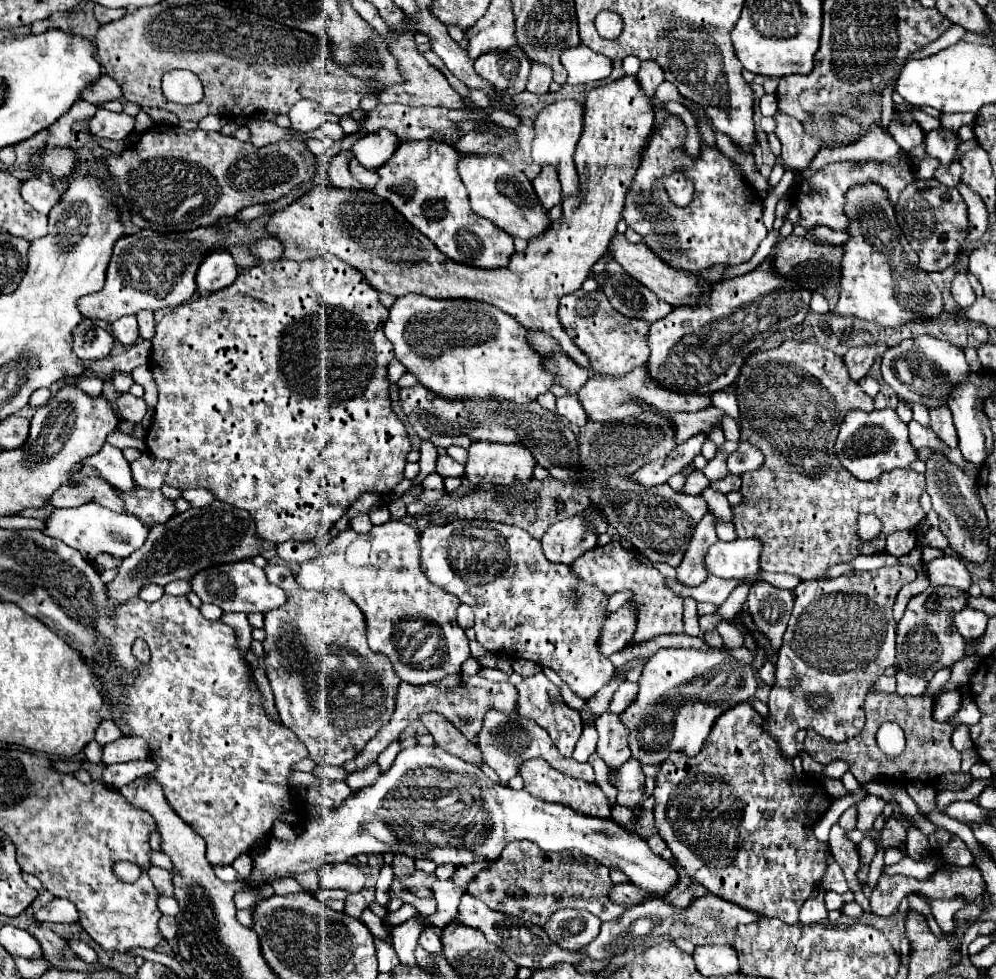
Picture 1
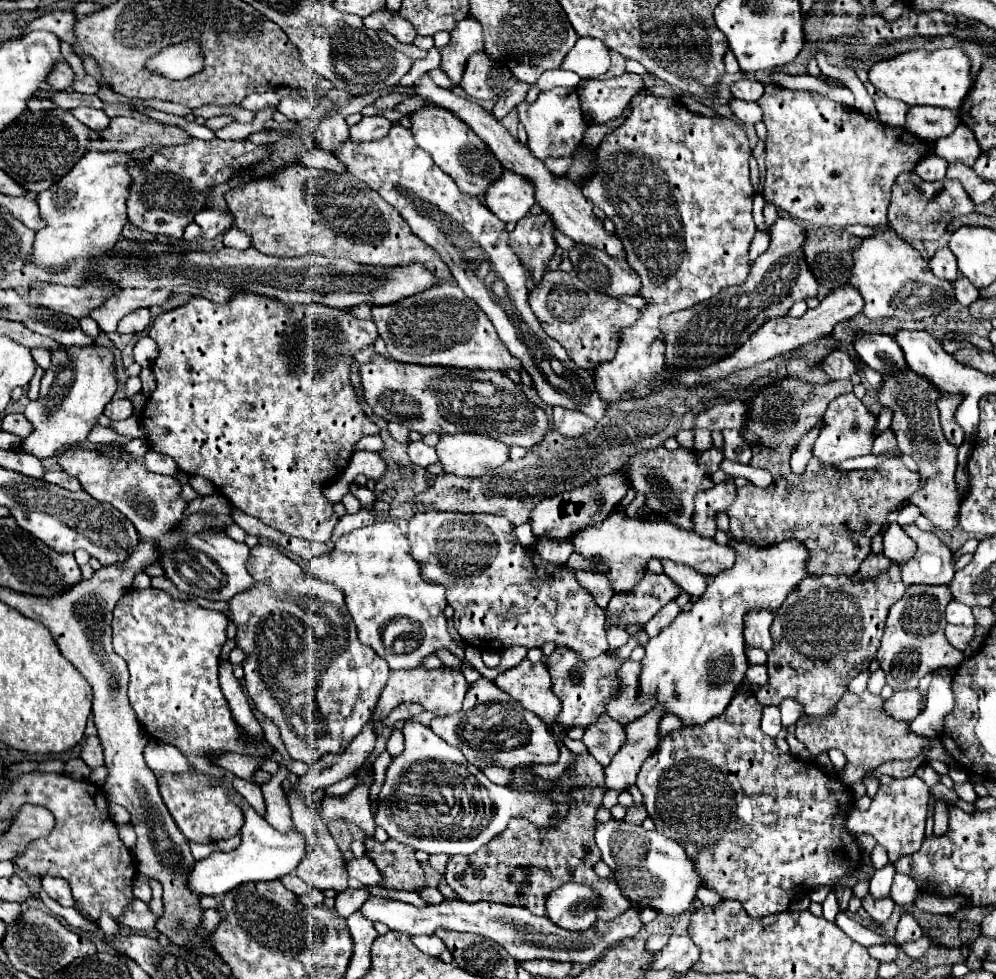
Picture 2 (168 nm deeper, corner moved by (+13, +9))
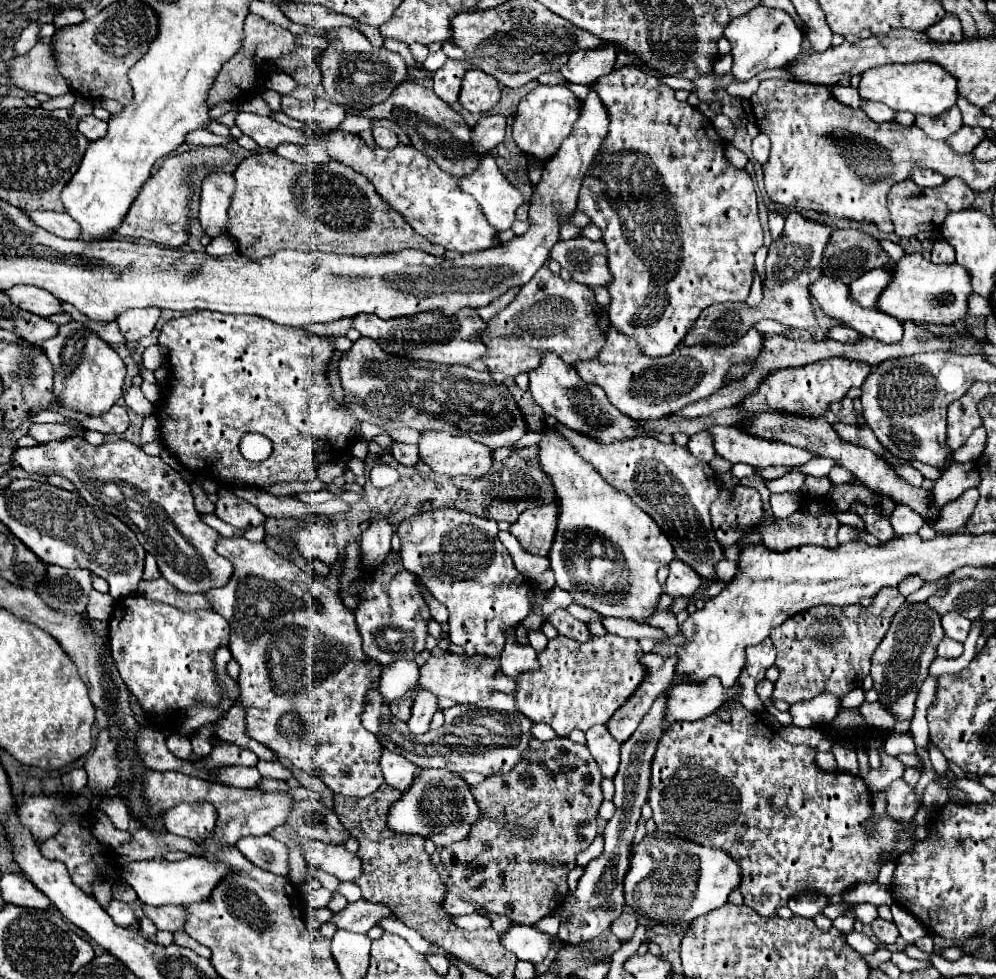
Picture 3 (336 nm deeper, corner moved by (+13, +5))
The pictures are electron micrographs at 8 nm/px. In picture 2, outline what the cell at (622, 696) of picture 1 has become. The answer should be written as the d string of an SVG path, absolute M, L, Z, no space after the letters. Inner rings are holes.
M626 660L620 666L620 692L608 704L608 716L620 722L622 726L628 726L636 718L640 718L644 712L652 710L652 704L656 704L656 700L648 700L648 702L638 700L640 668L642 668L640 662L634 662L634 660Z

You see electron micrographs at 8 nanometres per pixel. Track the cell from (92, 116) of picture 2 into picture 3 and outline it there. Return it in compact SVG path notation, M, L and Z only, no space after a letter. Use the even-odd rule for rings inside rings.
M94 114L82 116L78 130L88 138L88 140L100 140L106 134L106 122L98 120Z

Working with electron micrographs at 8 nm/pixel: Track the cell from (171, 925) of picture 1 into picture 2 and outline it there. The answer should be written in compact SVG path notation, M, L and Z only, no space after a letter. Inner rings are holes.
M134 898L128 908L124 908L118 922L136 932L152 932L156 926L156 916L148 910L148 904Z

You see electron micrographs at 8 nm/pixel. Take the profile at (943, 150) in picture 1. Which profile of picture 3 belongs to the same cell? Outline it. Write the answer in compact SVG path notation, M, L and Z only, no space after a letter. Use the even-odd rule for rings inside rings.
M958 106L950 108L948 112L944 112L938 118L930 118L930 116L916 116L914 126L924 130L930 138L934 140L946 140L948 136L952 136L956 130L962 128L962 116Z

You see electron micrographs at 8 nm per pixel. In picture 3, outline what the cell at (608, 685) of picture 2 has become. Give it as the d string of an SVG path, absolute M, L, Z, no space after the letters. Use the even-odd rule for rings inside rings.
M612 634L592 636L588 642L576 642L566 636L550 640L546 650L538 654L540 670L524 672L518 680L518 710L532 722L548 724L558 736L568 736L574 728L588 730L596 724L606 724L646 674L640 666L642 650L636 642Z

